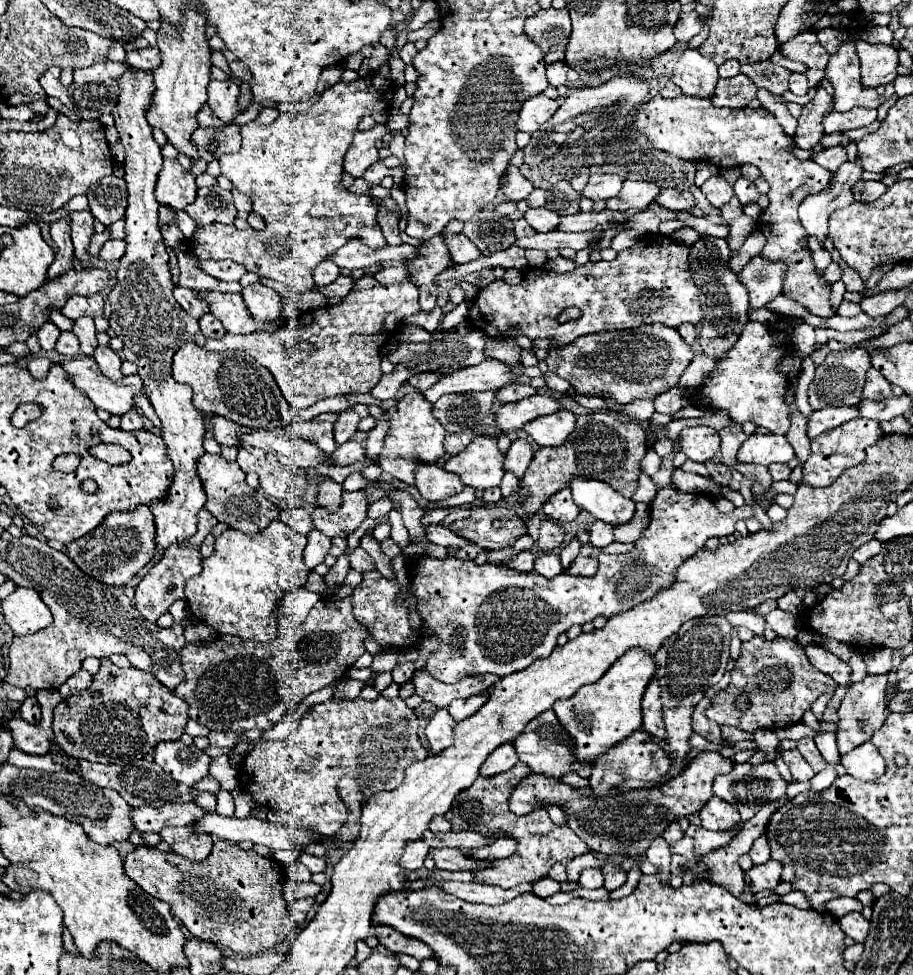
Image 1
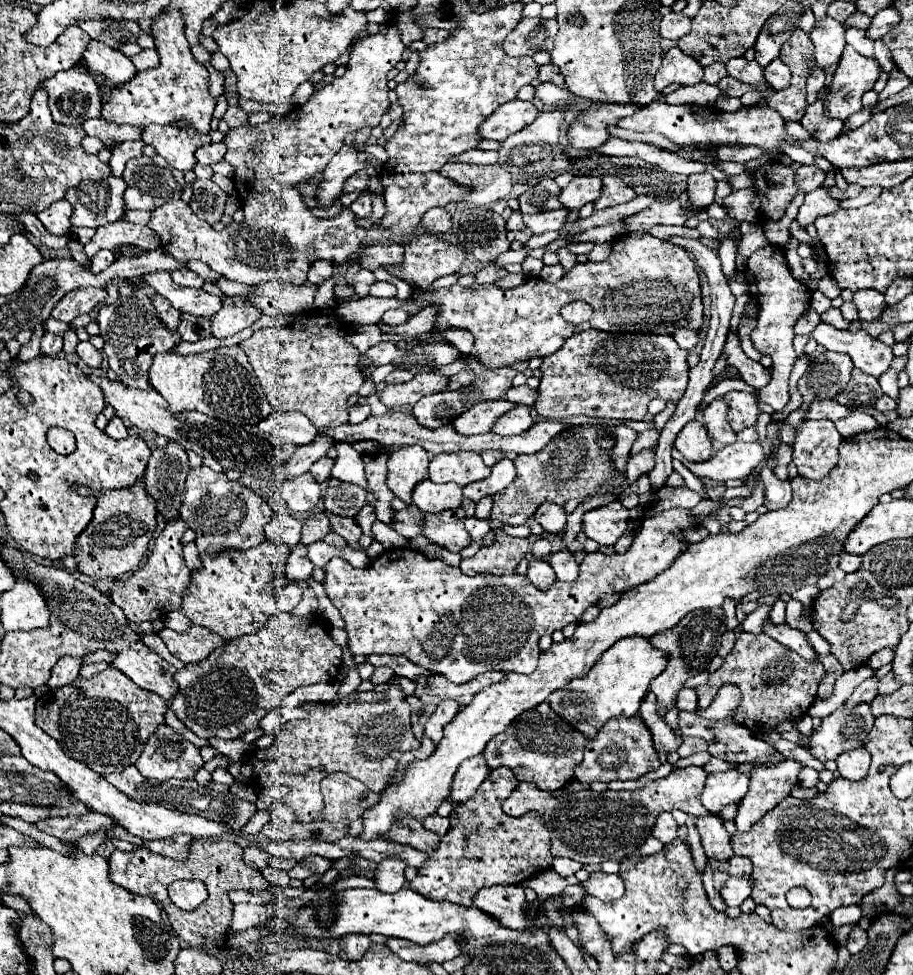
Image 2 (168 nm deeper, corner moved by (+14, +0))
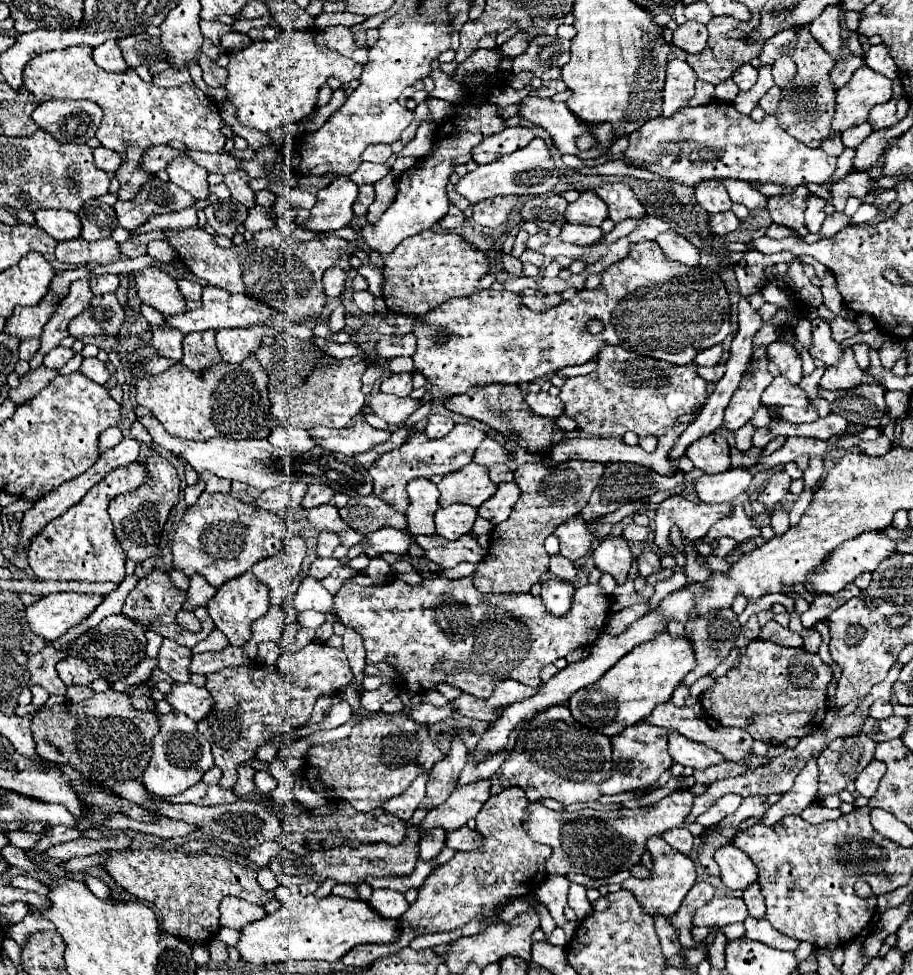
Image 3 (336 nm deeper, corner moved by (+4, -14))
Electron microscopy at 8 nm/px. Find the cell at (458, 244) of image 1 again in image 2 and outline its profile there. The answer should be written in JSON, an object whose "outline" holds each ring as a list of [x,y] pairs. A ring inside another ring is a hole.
{"outline":[[[444,208],[428,210],[420,224],[430,234],[448,234],[452,230],[452,220],[450,220],[450,216],[446,214]]]}

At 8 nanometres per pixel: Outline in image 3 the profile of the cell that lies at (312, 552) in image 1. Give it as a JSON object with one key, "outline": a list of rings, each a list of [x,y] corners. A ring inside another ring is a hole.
{"outline":[[[308,576],[308,578],[302,580],[300,588],[294,594],[294,610],[296,610],[296,614],[300,614],[304,610],[334,614],[332,594],[322,588],[320,580],[314,580],[314,578]]]}

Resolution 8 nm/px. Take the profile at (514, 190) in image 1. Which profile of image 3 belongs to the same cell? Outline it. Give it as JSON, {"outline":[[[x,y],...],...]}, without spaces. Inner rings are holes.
{"outline":[[[494,196],[492,200],[482,200],[472,206],[472,218],[486,228],[498,228],[508,220],[508,214],[516,206],[516,196]]]}

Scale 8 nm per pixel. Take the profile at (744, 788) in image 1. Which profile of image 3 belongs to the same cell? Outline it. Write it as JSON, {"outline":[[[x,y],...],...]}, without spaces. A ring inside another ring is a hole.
{"outline":[[[726,794],[722,796],[714,806],[710,806],[704,814],[698,816],[698,824],[702,824],[704,828],[710,828],[710,826],[716,826],[720,820],[724,820],[728,814],[736,812],[736,808],[742,804],[742,796],[736,796],[736,794]]]}

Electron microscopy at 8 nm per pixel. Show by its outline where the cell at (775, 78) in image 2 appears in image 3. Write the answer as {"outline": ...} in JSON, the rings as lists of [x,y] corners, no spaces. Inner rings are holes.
{"outline":[[[786,54],[772,64],[774,82],[776,82],[780,88],[784,88],[784,84],[788,84],[788,80],[792,80],[794,72],[796,72],[796,64],[794,64],[794,60],[792,60],[790,56],[786,56]]]}

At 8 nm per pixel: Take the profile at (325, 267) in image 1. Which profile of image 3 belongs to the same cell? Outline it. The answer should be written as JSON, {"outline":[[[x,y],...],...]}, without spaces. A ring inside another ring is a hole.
{"outline":[[[332,266],[324,272],[324,290],[328,296],[342,296],[344,288],[346,288],[346,280],[348,280],[348,272],[340,266]]]}

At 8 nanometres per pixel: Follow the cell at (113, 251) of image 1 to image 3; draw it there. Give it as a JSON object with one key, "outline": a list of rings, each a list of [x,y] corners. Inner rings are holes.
{"outline":[[[100,274],[90,278],[90,290],[94,294],[106,294],[106,292],[116,292],[120,280],[114,274]]]}

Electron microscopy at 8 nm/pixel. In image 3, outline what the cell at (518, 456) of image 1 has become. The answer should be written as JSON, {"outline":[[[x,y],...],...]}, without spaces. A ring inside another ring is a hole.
{"outline":[[[502,482],[498,484],[498,492],[478,508],[478,514],[496,526],[510,516],[510,510],[516,504],[518,494],[520,488],[516,488],[516,482]]]}

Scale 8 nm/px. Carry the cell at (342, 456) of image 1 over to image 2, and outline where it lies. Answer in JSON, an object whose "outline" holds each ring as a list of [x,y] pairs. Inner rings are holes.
{"outline":[[[322,456],[312,468],[310,468],[310,472],[314,474],[314,478],[316,478],[316,482],[326,482],[328,478],[330,478],[330,470],[332,470],[332,466],[334,466],[334,460],[330,458],[330,456]]]}

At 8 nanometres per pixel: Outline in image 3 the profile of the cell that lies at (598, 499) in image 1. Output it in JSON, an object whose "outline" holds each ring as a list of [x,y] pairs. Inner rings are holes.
{"outline":[[[612,536],[612,538],[602,540],[598,544],[598,548],[592,552],[592,556],[594,556],[596,568],[600,572],[614,576],[616,584],[626,582],[634,558],[632,558],[632,552],[622,536]]]}

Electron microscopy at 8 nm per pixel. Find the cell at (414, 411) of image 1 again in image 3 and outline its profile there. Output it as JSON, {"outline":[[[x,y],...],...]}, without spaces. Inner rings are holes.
{"outline":[[[412,480],[408,484],[408,496],[410,496],[410,506],[406,510],[406,520],[408,520],[408,530],[418,536],[432,536],[436,534],[436,524],[434,524],[434,514],[438,512],[438,488],[430,480]]]}

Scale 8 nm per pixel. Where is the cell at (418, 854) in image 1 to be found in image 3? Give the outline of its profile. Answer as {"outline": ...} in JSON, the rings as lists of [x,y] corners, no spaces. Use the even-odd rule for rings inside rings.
{"outline":[[[388,888],[374,890],[374,894],[368,900],[368,906],[374,912],[378,912],[382,918],[400,918],[408,910],[408,902],[404,894],[388,890]]]}

